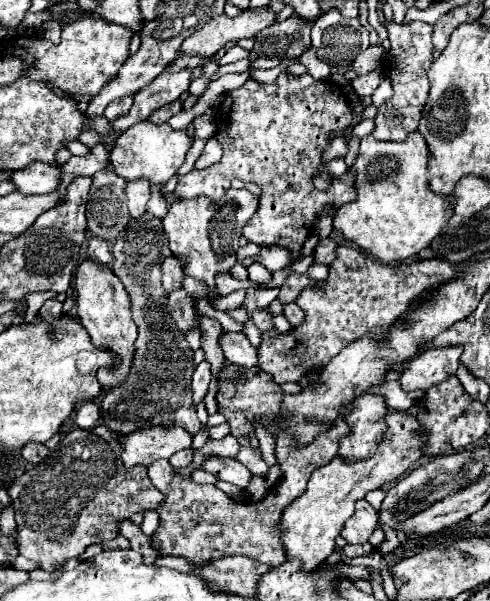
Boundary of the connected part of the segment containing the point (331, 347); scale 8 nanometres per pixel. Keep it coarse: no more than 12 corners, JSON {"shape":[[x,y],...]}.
{"shape":[[336,248],[304,288],[300,326],[262,332],[258,366],[300,382],[340,348],[376,340],[462,264],[402,264]]}

